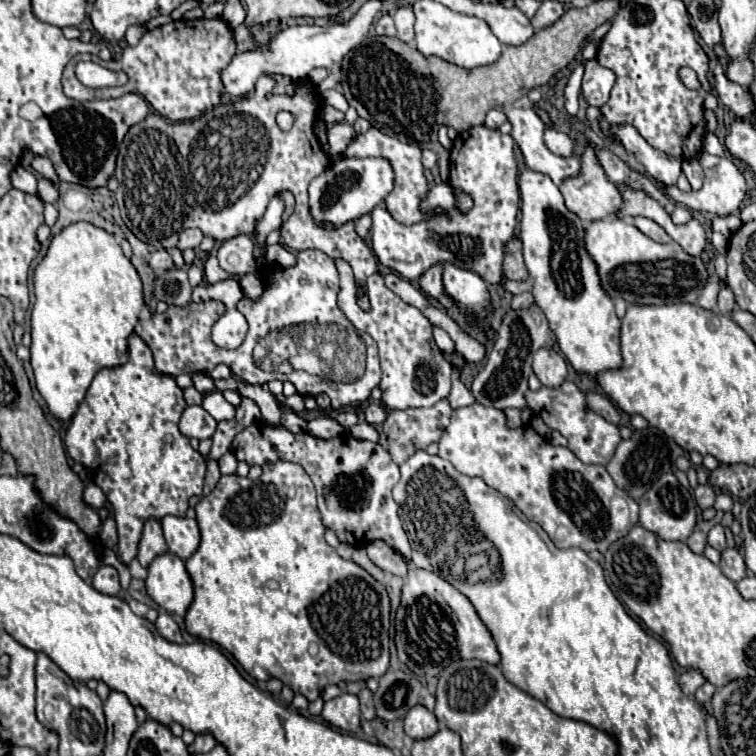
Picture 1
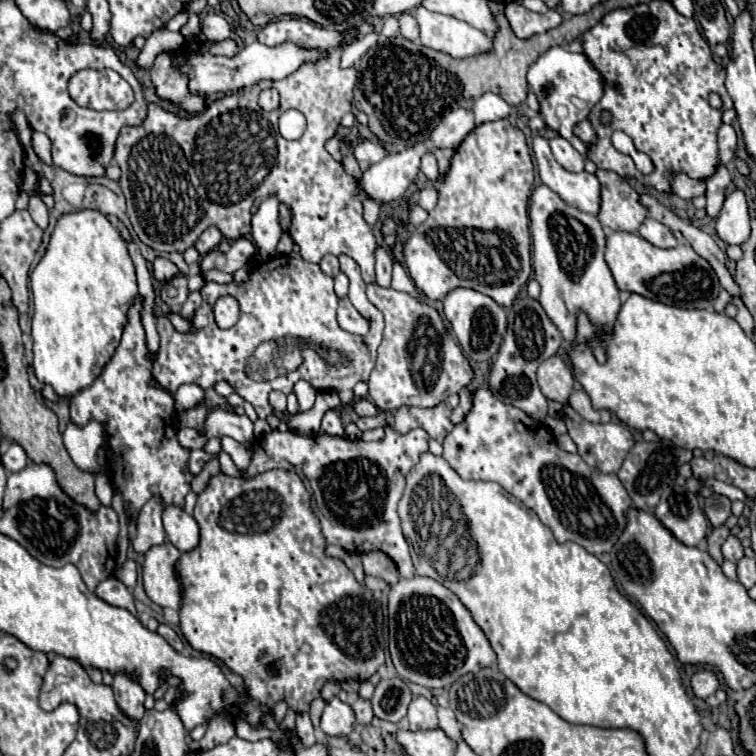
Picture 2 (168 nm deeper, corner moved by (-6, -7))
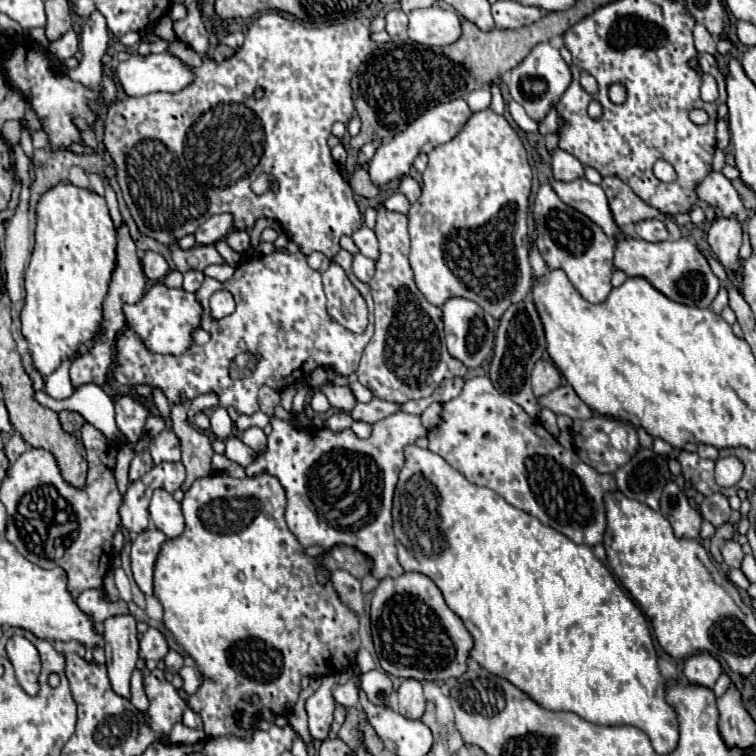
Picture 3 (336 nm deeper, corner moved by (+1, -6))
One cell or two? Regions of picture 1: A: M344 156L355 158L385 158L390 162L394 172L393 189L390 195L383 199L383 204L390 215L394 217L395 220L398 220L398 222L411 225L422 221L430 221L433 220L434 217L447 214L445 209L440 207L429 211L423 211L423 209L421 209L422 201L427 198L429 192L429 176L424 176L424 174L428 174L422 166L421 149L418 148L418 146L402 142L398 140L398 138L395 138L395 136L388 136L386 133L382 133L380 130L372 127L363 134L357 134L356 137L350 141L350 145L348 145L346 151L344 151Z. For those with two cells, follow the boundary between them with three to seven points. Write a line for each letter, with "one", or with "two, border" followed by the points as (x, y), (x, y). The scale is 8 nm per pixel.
A: one

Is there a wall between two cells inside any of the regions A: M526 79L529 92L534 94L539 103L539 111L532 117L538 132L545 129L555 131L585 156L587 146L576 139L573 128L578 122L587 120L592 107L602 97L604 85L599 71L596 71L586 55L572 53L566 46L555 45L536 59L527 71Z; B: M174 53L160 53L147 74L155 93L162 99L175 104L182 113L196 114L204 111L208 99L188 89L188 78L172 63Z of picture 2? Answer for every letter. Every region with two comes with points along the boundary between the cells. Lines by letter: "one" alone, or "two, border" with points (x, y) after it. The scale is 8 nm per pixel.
A: one
B: one

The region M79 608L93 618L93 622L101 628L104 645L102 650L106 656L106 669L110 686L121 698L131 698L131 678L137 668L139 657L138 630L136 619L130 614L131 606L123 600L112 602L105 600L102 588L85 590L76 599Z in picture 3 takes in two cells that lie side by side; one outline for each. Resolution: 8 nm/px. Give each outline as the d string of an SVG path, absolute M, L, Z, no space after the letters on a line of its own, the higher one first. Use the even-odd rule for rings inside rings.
M93 588L85 590L76 599L79 608L93 618L93 622L99 627L105 620L112 617L129 615L131 606L123 600L112 602L105 600L102 588Z
M129 613L112 617L100 626L110 686L121 698L131 698L131 678L139 657L136 619Z

